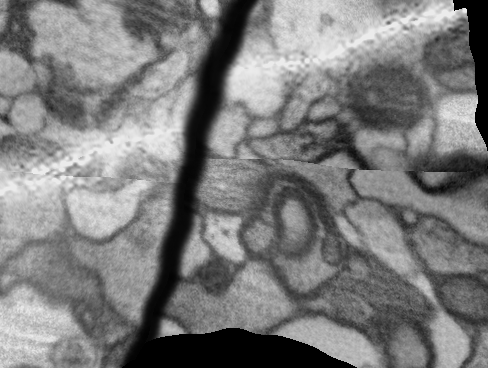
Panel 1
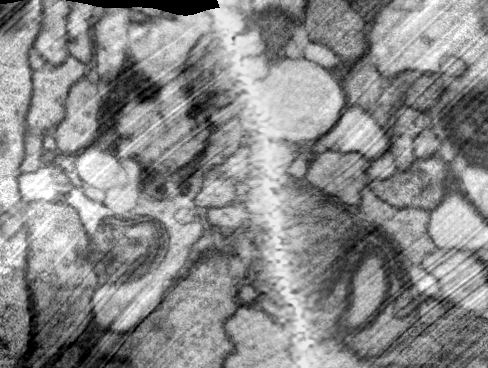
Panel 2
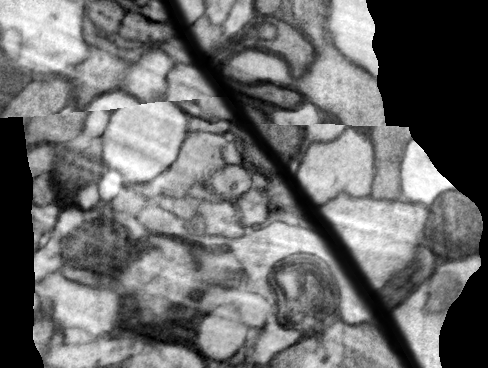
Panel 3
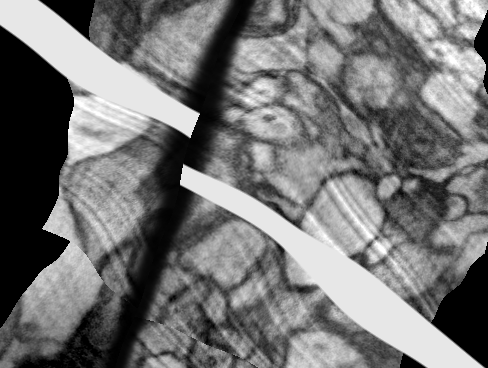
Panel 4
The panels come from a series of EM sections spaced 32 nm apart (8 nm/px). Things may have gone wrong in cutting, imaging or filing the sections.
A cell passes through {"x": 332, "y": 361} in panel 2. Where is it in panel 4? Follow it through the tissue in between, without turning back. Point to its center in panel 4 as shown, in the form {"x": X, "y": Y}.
{"x": 112, "y": 221}

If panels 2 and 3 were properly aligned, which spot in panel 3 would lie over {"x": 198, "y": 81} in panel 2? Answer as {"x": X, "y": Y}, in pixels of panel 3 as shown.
{"x": 107, "y": 263}

